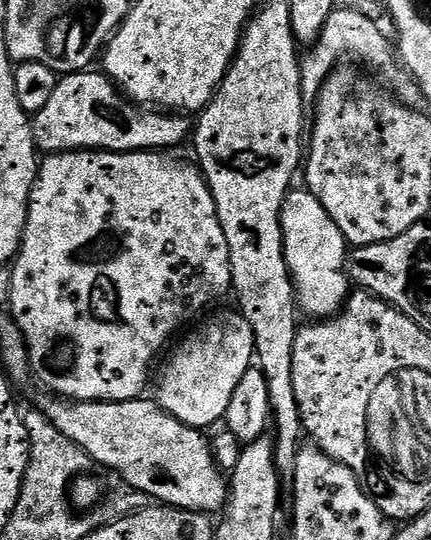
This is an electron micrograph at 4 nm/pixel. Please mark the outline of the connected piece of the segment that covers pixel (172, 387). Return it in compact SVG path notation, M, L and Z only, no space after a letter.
M238 322L220 336L211 336L200 344L183 348L167 364L159 380L157 402L171 416L176 416L191 428L207 430L210 424L224 419L233 402L233 394L245 374L253 367L255 335L245 322Z

